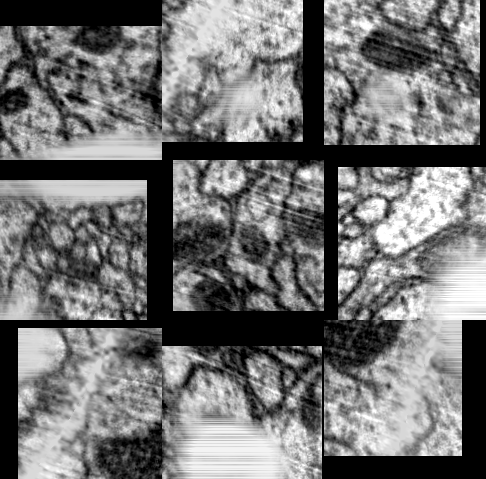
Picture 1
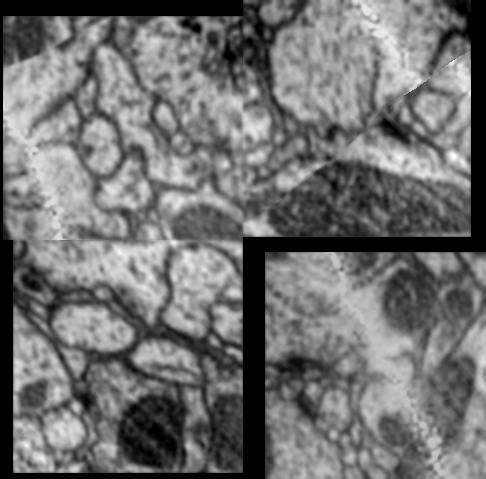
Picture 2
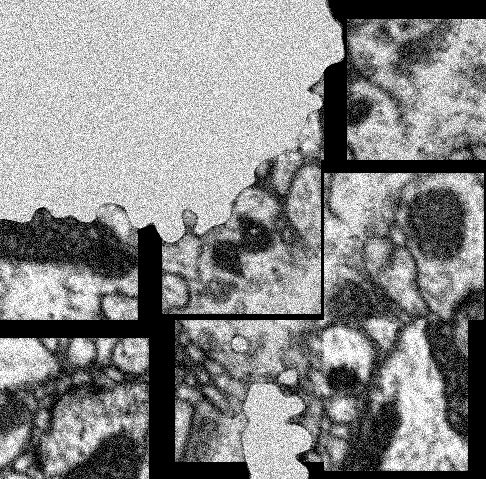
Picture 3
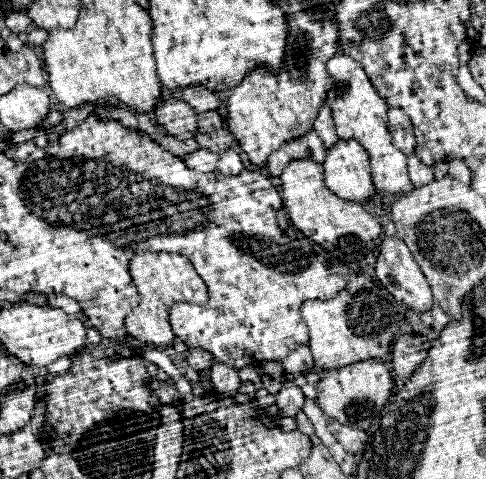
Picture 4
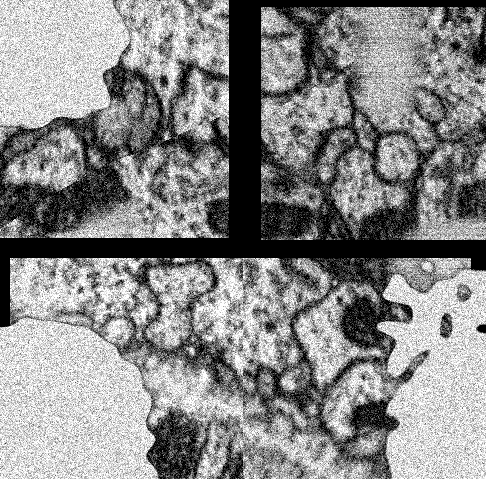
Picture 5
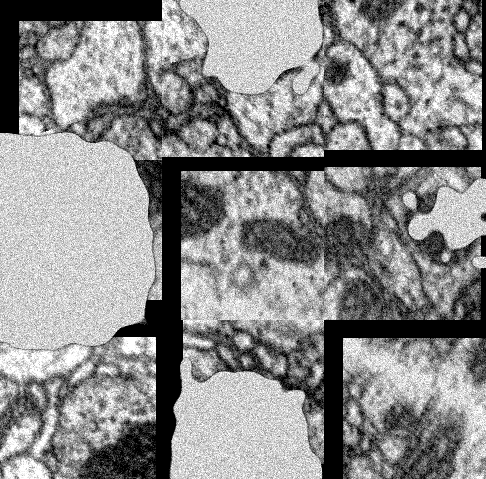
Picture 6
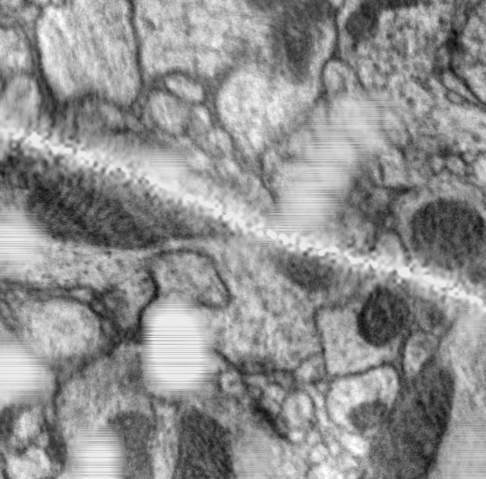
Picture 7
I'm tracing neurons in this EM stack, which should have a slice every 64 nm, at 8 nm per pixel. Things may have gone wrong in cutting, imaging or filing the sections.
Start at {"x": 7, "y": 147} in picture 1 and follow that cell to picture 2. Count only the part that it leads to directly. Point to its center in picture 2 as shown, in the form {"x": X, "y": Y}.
{"x": 85, "y": 99}

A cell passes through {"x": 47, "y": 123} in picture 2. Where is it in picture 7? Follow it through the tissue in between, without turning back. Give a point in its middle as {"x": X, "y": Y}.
{"x": 301, "y": 145}

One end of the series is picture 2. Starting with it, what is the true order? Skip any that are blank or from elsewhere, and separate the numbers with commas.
2, 7, 4, 6, 3, 5, 1

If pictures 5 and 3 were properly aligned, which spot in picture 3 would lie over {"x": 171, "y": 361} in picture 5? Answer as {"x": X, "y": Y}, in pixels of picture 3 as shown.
{"x": 133, "y": 384}

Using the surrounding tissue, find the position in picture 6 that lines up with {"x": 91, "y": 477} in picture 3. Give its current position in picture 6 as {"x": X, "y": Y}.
{"x": 121, "y": 466}

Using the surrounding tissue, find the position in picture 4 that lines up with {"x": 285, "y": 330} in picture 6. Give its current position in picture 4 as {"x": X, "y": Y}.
{"x": 237, "y": 353}

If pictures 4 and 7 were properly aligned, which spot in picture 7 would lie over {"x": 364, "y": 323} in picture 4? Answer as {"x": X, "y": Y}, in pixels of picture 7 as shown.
{"x": 377, "y": 328}

